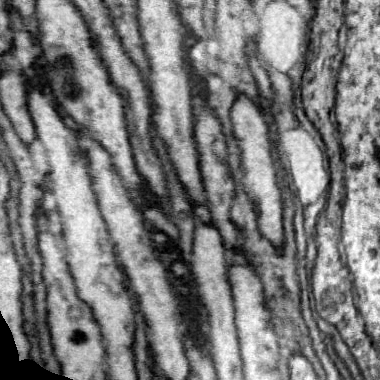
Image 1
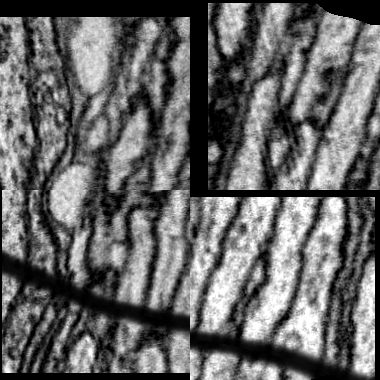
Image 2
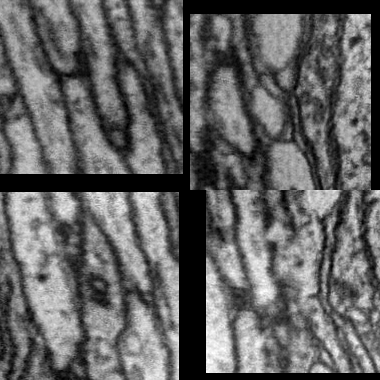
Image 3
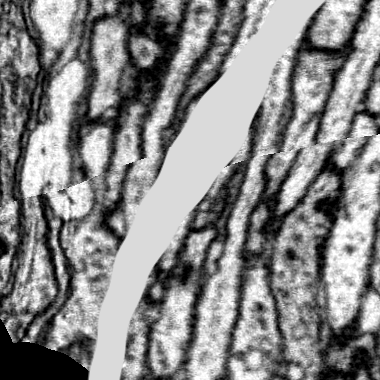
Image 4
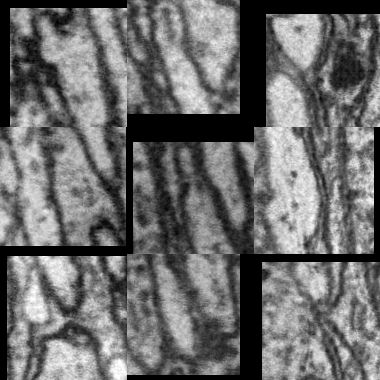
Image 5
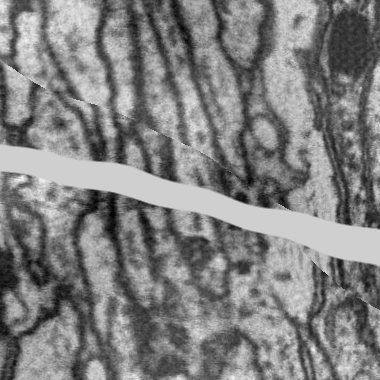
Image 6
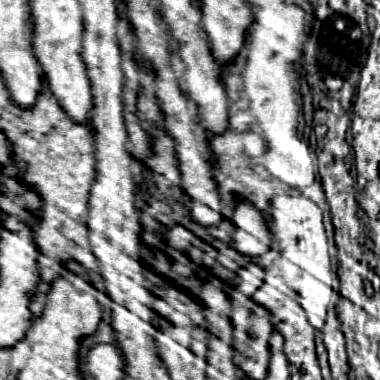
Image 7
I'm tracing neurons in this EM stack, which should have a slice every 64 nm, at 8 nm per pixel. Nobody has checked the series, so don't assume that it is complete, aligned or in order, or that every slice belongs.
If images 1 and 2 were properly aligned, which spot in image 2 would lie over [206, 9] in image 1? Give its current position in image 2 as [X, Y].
[170, 32]

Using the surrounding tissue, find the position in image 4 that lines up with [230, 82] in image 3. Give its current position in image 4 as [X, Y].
[104, 61]

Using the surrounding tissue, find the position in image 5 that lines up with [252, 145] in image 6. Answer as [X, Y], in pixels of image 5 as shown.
[244, 169]

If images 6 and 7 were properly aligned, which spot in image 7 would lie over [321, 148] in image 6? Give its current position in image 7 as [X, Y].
[307, 158]

